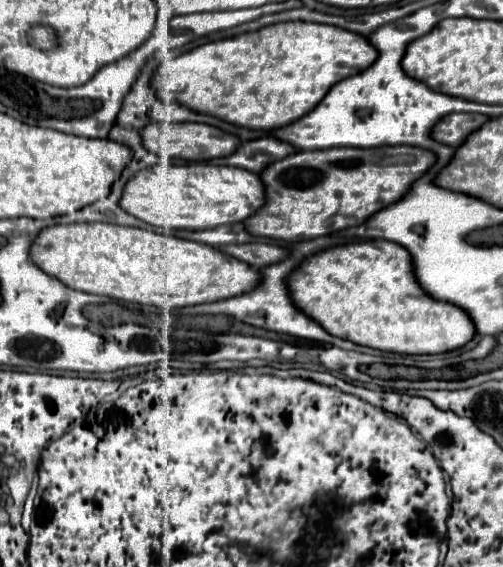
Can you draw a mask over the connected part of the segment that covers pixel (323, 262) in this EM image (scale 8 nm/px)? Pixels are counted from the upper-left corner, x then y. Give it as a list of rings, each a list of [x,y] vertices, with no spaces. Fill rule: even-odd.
[[[377,239],[325,249],[319,255],[303,261],[301,267],[289,277],[289,285],[295,305],[303,313],[309,313],[309,317],[323,325],[323,329],[327,329],[331,335],[379,351],[403,355],[437,355],[461,349],[477,335],[477,329],[465,309],[447,301],[437,301],[423,291],[415,277],[409,251],[391,241]]]

